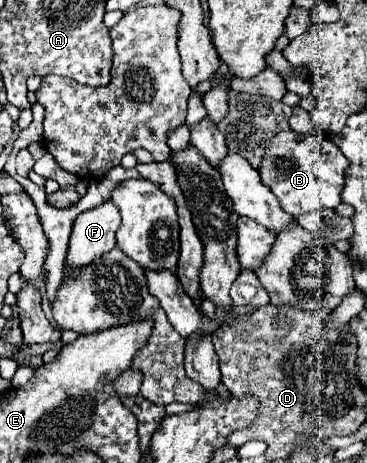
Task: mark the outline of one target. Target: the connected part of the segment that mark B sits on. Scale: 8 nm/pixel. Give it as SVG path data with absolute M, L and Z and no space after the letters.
M290 130L290 132L278 134L278 138L274 142L270 142L270 150L266 152L266 158L262 160L262 166L260 166L260 176L262 176L262 182L280 200L282 210L286 210L288 214L298 218L300 214L314 212L320 208L336 208L342 202L340 194L344 188L344 180L346 180L346 166L348 166L346 158L342 158L338 146L334 146L334 142L330 142L330 138L306 136L306 134L298 134L298 132Z

